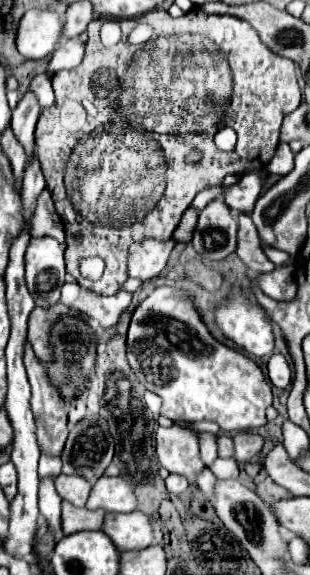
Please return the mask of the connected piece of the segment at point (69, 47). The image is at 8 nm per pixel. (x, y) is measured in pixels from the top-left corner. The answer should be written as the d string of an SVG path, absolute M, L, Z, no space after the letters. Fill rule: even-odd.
M79 38L67 40L61 48L53 52L53 58L49 62L49 74L55 74L63 68L75 68L83 60L83 52L85 52L85 44Z

